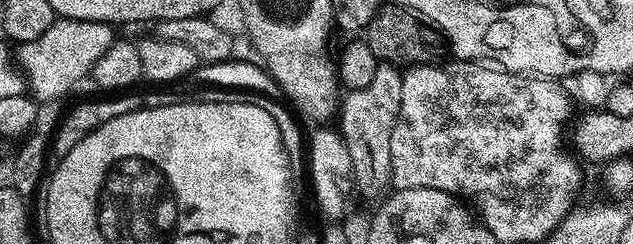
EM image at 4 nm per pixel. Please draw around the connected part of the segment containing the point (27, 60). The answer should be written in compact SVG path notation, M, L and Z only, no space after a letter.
M63 17L55 19L40 39L21 42L16 49L16 59L29 92L35 98L50 101L68 92L81 77L89 78L94 64L114 45L114 33L115 26L104 21L73 21L71 17Z

